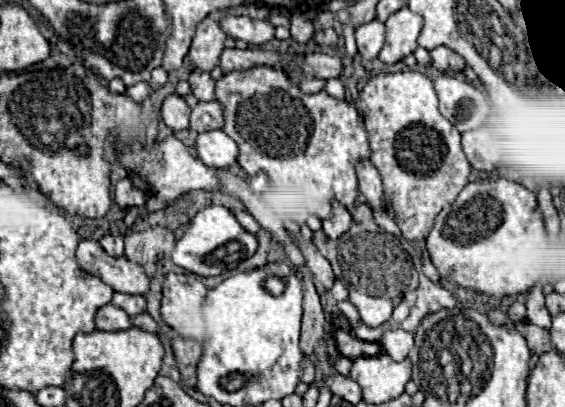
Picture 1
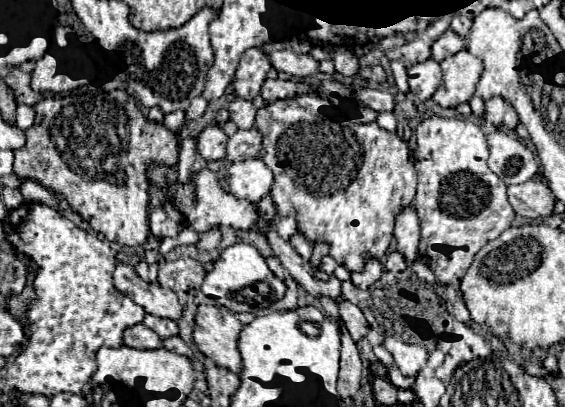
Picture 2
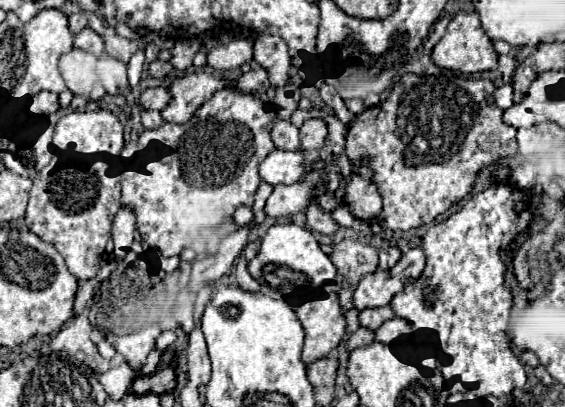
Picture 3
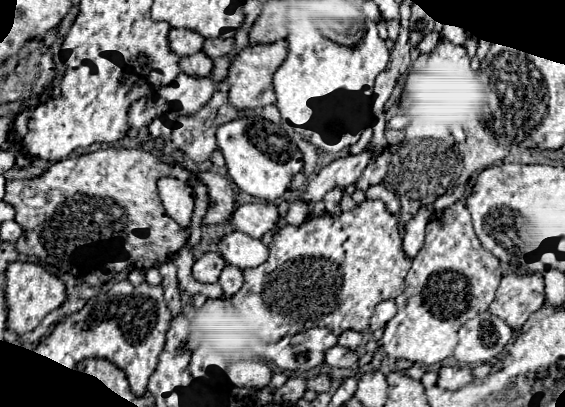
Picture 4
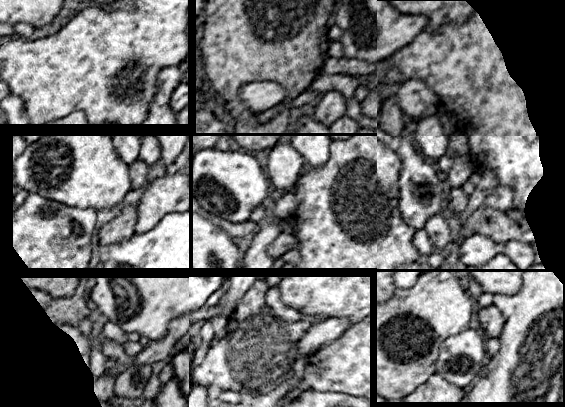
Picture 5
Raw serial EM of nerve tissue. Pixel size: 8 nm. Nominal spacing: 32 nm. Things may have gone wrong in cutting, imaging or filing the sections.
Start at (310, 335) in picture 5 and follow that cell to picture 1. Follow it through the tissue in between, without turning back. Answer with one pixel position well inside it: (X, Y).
(369, 178)

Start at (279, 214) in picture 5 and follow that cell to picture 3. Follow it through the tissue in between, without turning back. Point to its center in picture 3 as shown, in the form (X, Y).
(243, 216)

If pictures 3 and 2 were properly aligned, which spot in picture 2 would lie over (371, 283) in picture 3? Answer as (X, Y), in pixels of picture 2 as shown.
(166, 296)

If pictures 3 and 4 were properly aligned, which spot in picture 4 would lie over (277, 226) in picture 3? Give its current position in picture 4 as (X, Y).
(266, 197)

